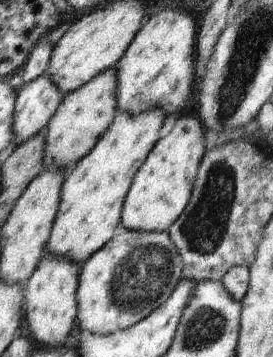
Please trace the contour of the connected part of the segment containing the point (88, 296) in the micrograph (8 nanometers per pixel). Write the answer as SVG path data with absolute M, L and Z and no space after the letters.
M122 230L79 268L77 324L82 332L107 335L135 325L162 306L182 280L183 260L167 232Z

